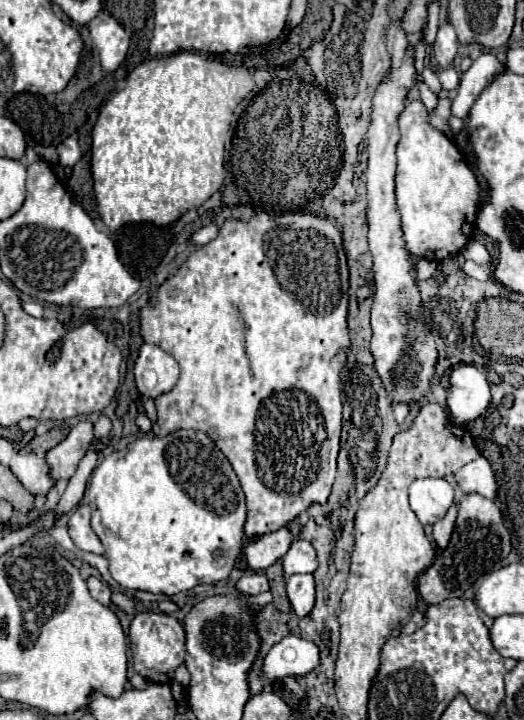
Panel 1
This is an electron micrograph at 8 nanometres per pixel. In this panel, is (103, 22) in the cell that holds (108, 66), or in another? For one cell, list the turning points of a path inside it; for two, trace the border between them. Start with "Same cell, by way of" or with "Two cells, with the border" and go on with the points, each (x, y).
Same cell, by way of (104, 44)

